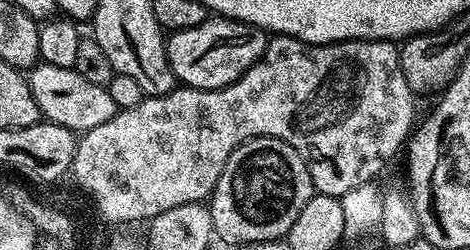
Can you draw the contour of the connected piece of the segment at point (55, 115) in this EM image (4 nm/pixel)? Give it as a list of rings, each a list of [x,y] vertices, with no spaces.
[[[41,62],[28,73],[27,79],[29,89],[41,107],[42,117],[46,121],[72,129],[74,133],[84,134],[90,128],[103,126],[103,122],[110,120],[119,111],[118,104],[106,85],[91,82],[88,76],[73,68]]]

